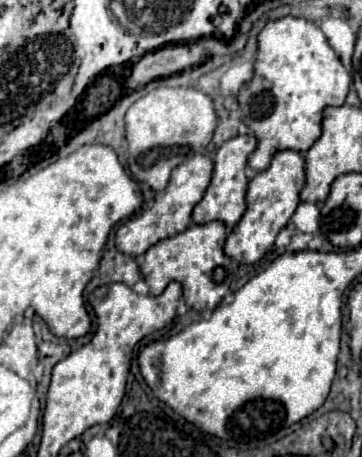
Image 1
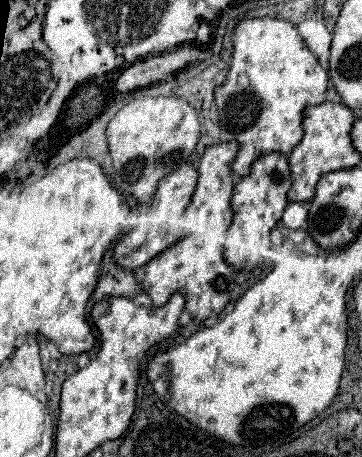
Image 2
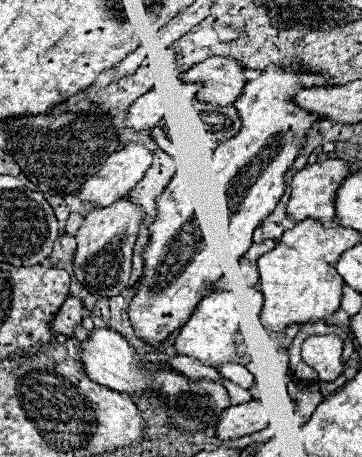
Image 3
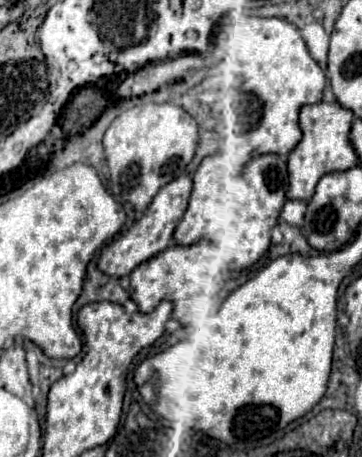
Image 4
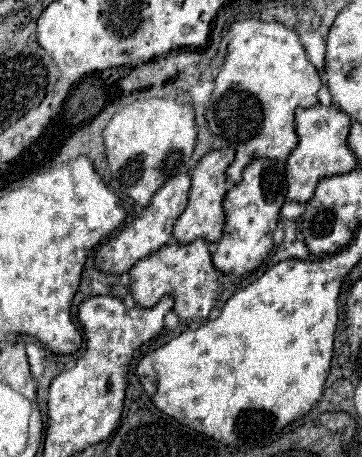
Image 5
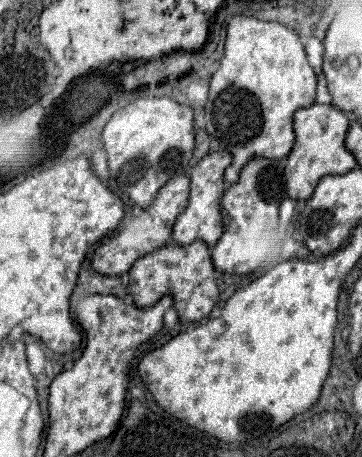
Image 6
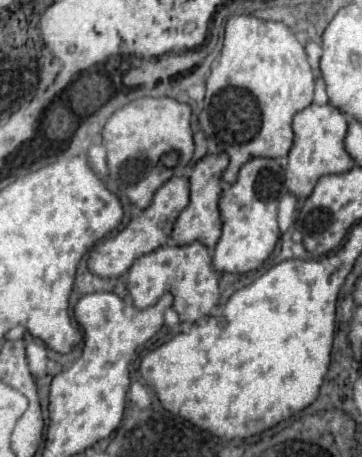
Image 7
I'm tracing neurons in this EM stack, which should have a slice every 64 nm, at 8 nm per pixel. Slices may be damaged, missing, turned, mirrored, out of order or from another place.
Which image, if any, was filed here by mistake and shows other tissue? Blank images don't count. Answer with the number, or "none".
3

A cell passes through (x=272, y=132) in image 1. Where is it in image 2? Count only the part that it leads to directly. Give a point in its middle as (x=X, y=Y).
(x=274, y=75)

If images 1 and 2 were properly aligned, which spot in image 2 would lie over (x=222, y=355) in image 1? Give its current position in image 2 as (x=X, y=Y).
(x=229, y=363)

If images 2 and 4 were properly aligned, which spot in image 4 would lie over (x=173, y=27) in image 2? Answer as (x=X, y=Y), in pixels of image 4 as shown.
(x=172, y=35)

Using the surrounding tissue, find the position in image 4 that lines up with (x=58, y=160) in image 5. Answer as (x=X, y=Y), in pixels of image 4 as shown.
(x=57, y=164)

